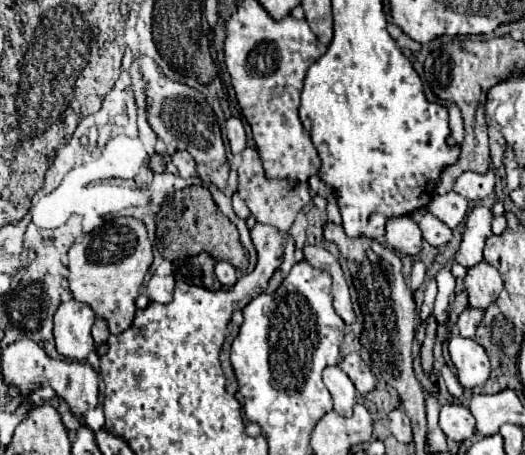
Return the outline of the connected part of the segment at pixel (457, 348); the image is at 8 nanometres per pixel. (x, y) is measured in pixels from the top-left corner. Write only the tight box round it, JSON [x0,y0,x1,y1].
[449,333,489,389]

